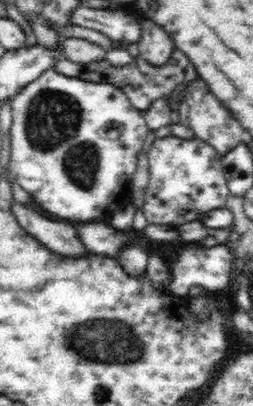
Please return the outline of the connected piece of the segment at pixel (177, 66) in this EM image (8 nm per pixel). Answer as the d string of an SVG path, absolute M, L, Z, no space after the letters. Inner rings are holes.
M175 49L172 52L170 60L164 66L152 66L139 56L138 60L133 59L130 64L126 64L122 68L116 68L102 58L102 60L90 62L88 66L82 67L80 76L82 80L105 81L106 84L117 85L129 97L129 101L134 105L134 108L137 108L141 112L150 108L150 105L155 100L169 95L177 84L190 81L194 77L198 77L198 72L196 72L194 64L179 49Z

